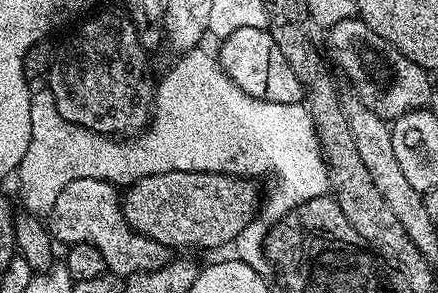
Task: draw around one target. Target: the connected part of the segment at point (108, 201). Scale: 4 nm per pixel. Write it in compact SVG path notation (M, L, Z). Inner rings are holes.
M99 178L72 180L72 184L68 184L68 188L60 192L60 196L56 196L56 204L52 204L48 215L48 230L55 243L83 242L95 246L100 256L104 256L106 269L111 274L139 274L160 268L168 260L167 247L131 230L126 223L126 217L122 215L119 187Z

